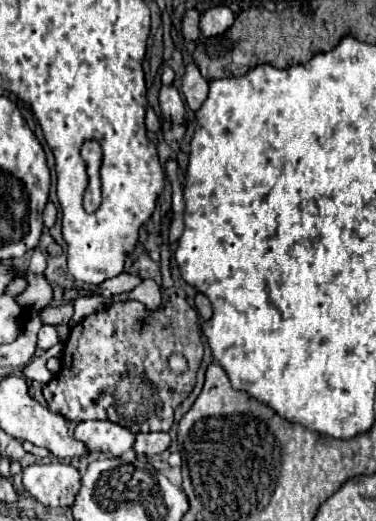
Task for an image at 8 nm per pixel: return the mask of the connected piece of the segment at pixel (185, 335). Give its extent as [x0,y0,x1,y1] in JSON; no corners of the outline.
[43,299,203,433]

